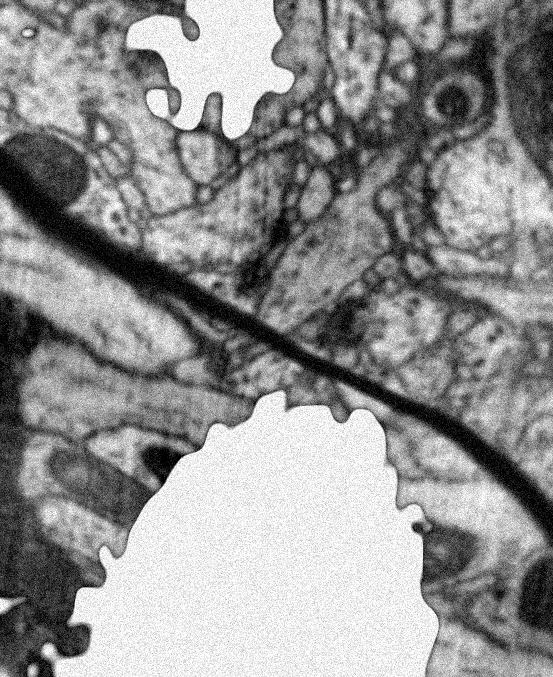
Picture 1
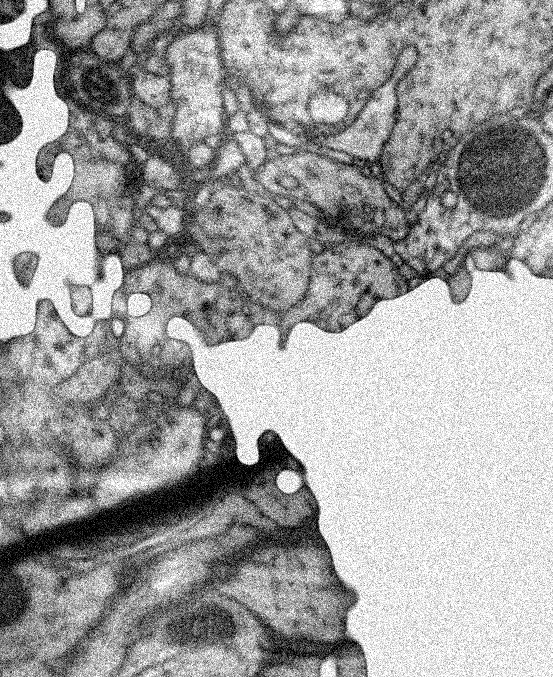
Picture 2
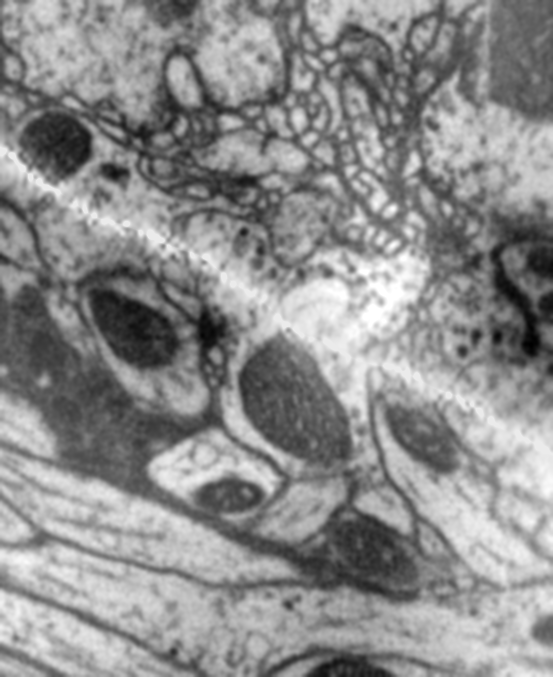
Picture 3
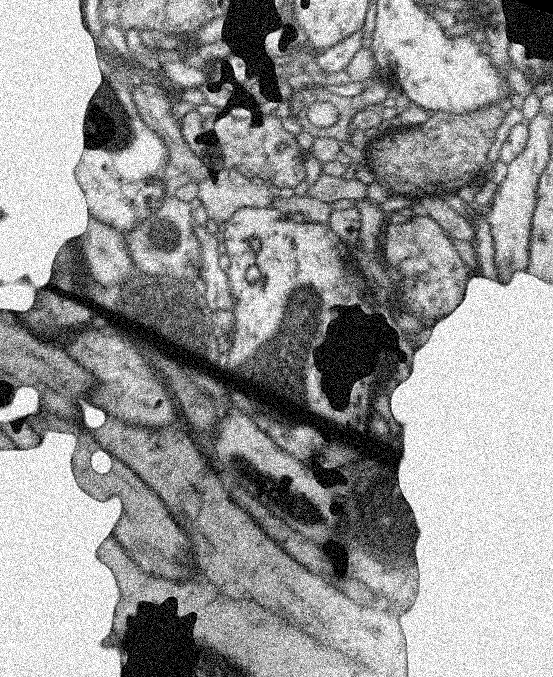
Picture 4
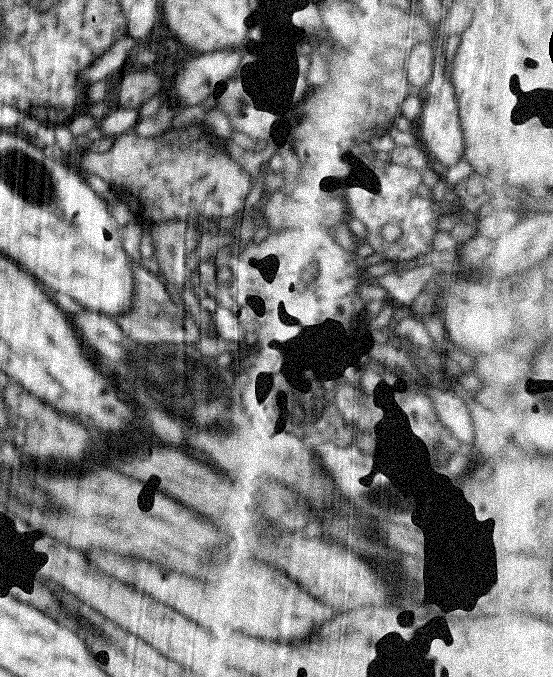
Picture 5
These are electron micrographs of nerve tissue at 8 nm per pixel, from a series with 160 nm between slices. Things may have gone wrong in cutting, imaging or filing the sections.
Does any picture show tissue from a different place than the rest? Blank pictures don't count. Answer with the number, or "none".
none

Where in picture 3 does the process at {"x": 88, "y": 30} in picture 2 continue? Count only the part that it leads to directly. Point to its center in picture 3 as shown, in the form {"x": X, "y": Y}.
{"x": 360, "y": 1}

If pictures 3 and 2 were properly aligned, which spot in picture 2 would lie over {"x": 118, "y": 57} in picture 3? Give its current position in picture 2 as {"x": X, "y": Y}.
{"x": 440, "y": 80}

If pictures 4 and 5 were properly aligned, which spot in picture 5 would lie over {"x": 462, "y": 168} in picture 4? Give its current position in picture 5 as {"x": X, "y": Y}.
{"x": 393, "y": 98}

